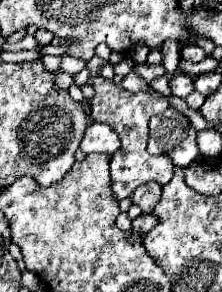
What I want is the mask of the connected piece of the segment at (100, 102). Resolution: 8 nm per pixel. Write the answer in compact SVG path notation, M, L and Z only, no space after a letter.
M90 78L88 84L94 88L94 96L90 98L90 116L94 122L104 122L108 124L118 136L120 136L120 142L122 146L110 156L110 174L112 174L112 192L114 192L114 198L116 200L122 200L122 198L130 198L132 192L140 186L140 184L146 184L146 182L152 182L156 180L158 184L166 184L170 178L172 178L172 160L168 160L168 156L152 156L146 146L148 146L148 118L154 116L154 114L162 114L166 108L168 108L168 100L162 96L162 94L152 94L152 92L138 92L138 94L130 94L126 92L120 84L112 82L112 80L104 80L104 78Z

